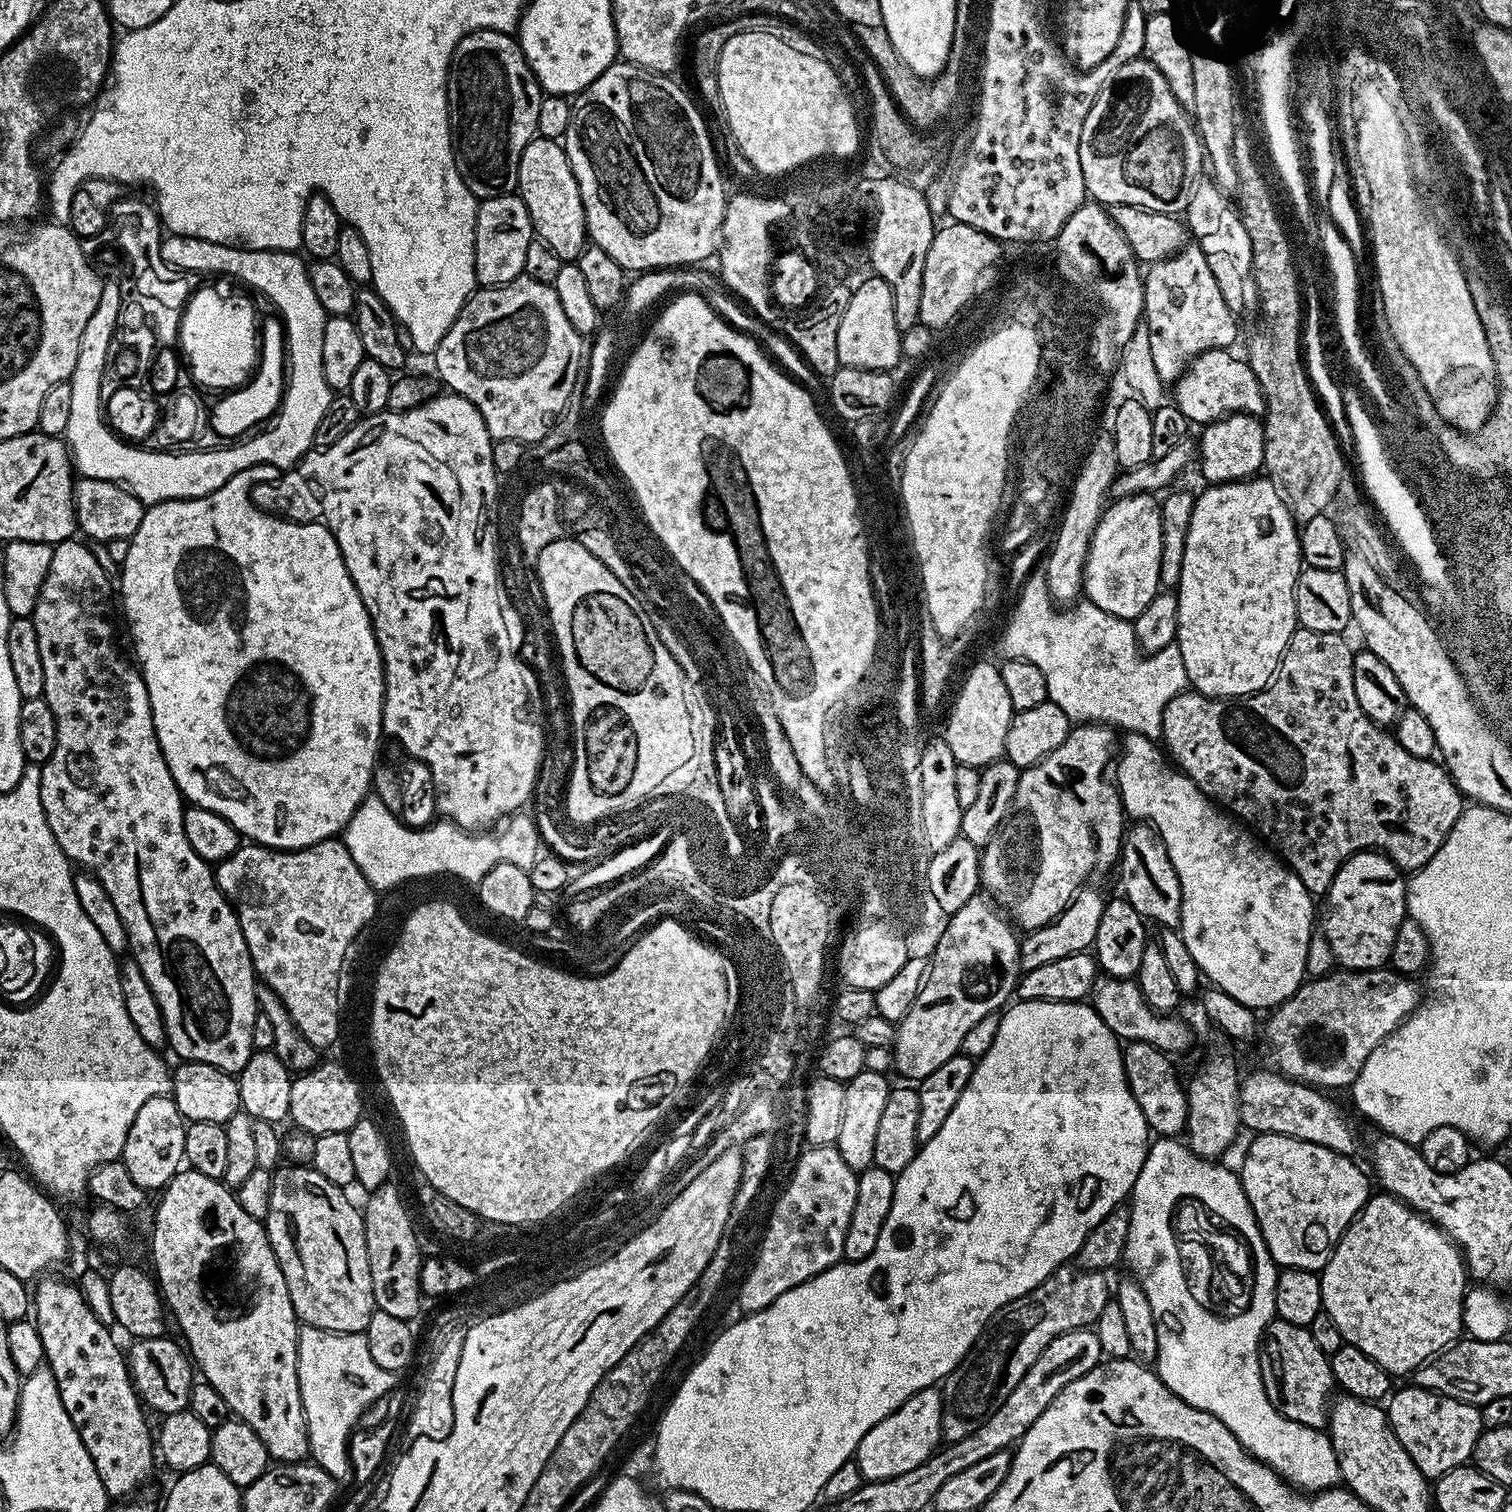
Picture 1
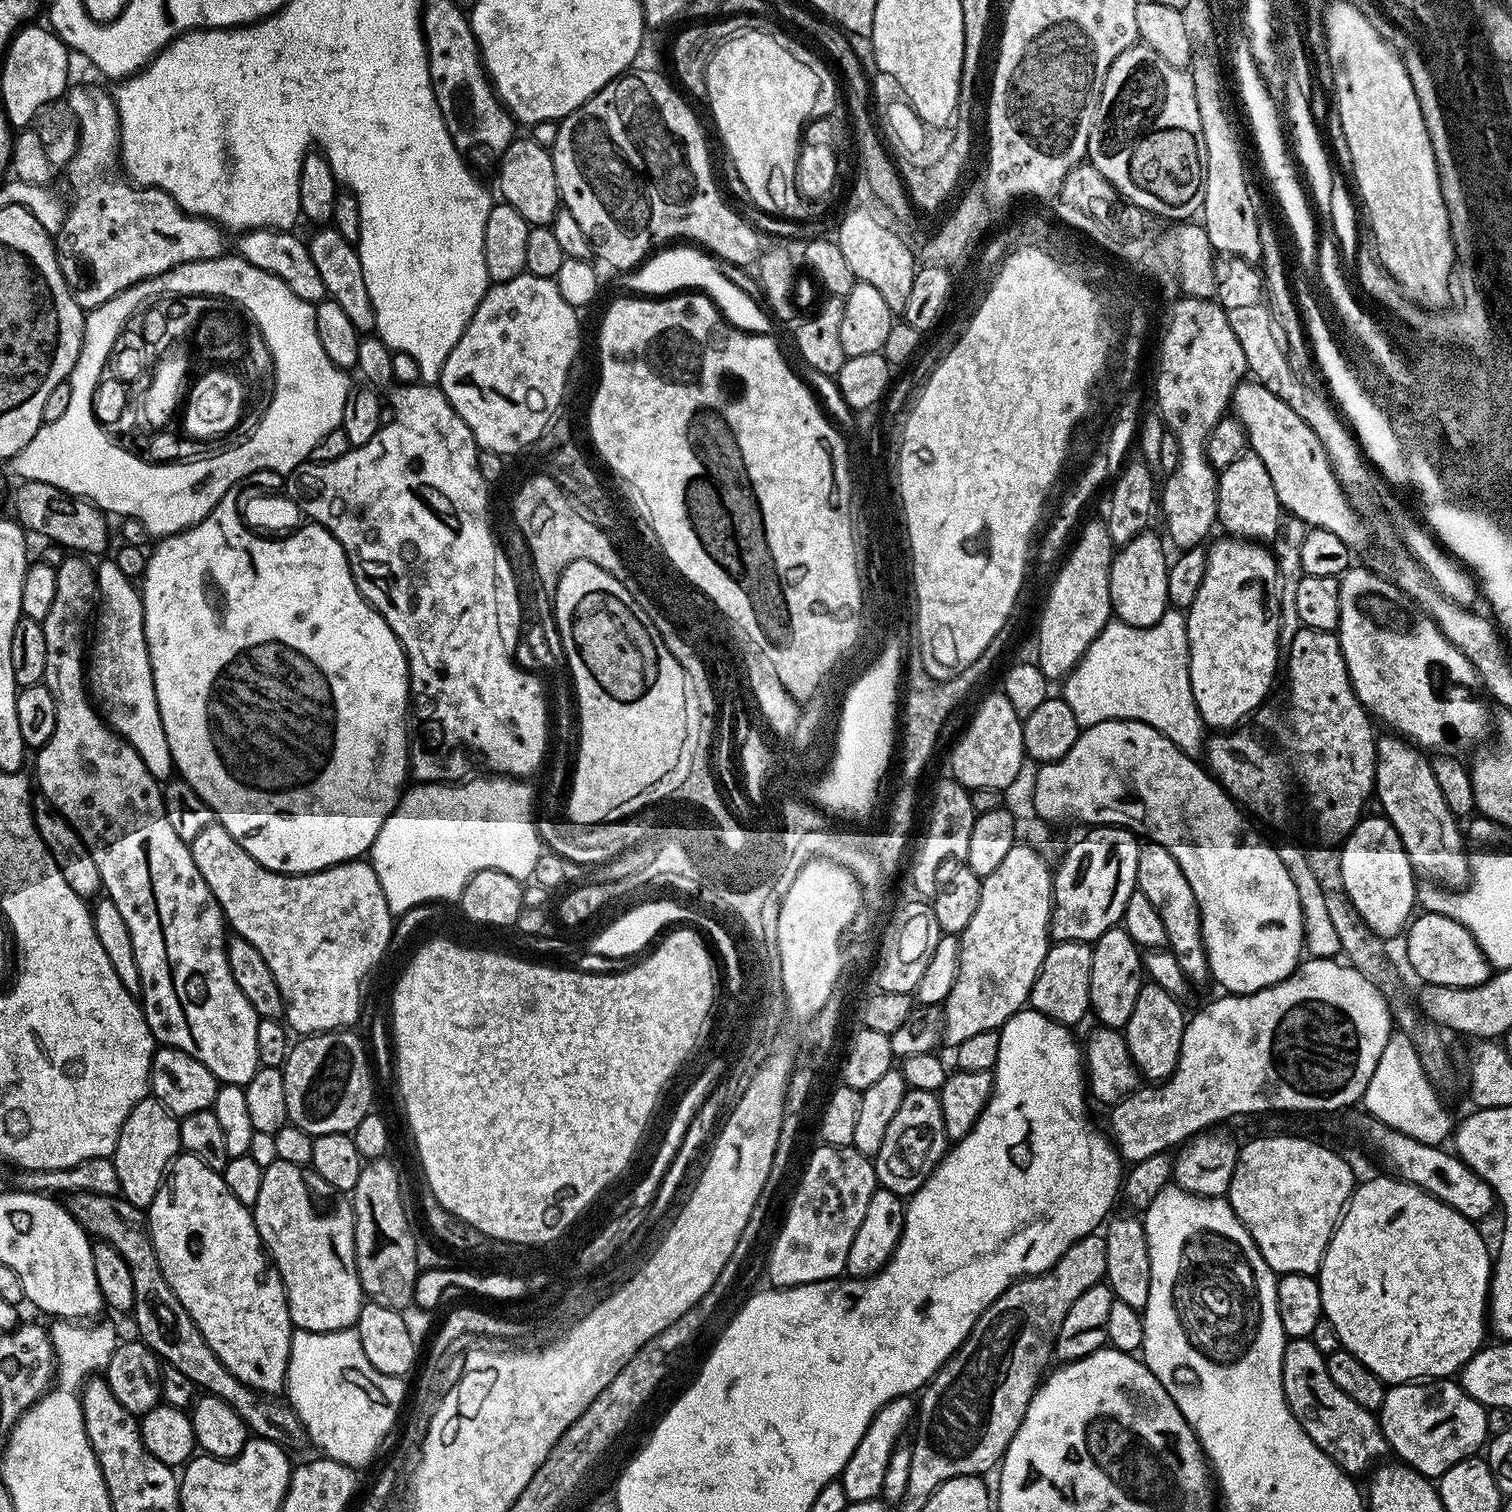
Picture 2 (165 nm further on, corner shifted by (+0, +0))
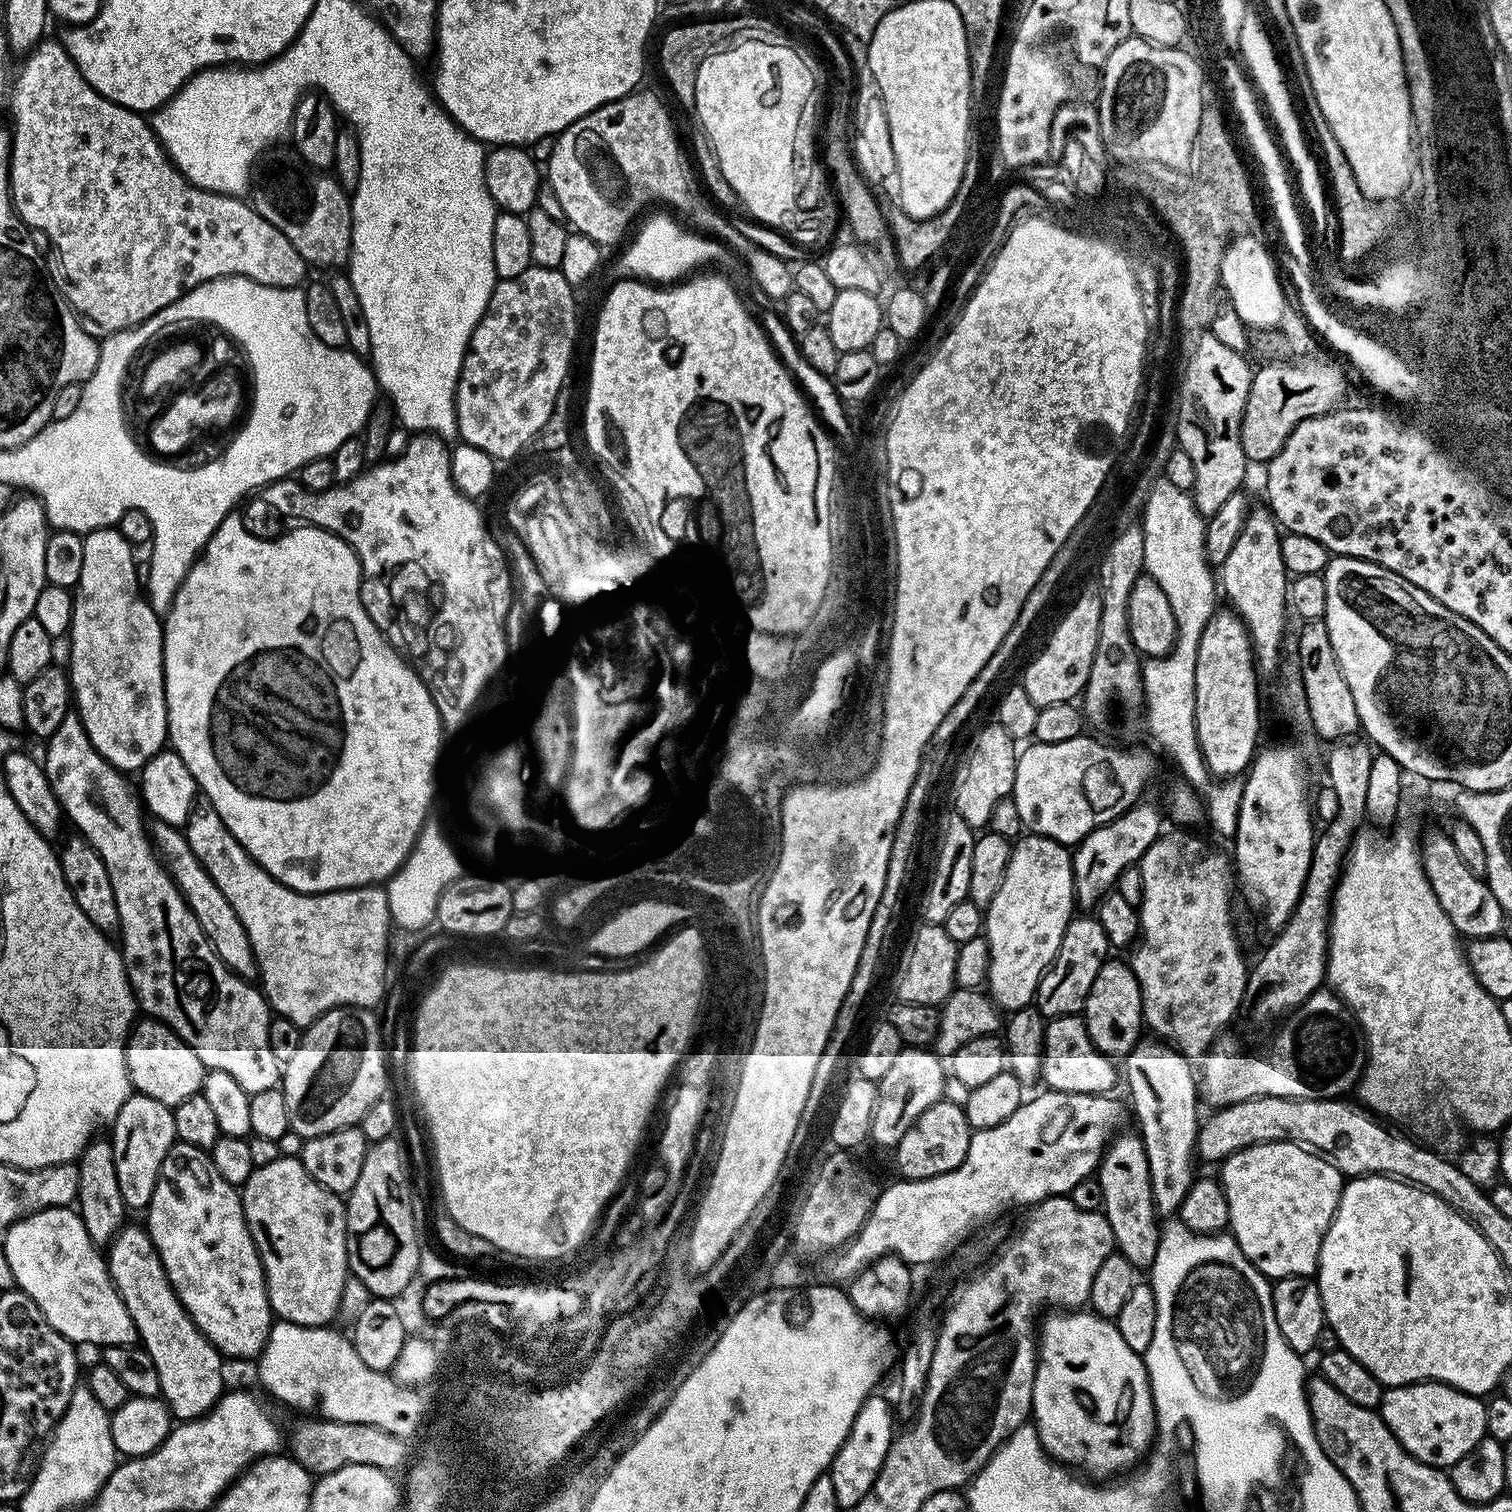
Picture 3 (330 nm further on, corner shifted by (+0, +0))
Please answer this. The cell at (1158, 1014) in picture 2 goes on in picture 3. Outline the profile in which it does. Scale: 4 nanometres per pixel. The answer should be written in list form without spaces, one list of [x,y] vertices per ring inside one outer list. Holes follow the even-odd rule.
[[[1144,1038],[1132,1047],[1132,1051],[1122,1060],[1122,1076],[1128,1079],[1128,1092],[1132,1095],[1132,1108],[1136,1111],[1136,1124],[1139,1135],[1144,1141],[1146,1162],[1150,1166],[1150,1186],[1152,1200],[1156,1203],[1157,1213],[1161,1217],[1179,1213],[1182,1198],[1190,1190],[1194,1173],[1192,1160],[1196,1151],[1196,1100],[1198,1104],[1198,1076],[1190,1065],[1189,1059],[1178,1049],[1164,1043],[1159,1038]]]

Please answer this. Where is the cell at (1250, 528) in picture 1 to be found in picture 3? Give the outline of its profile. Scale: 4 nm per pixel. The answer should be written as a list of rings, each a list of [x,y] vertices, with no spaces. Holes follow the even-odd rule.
[[[1231,610],[1213,612],[1198,642],[1194,679],[1196,737],[1206,766],[1212,771],[1213,777],[1239,777],[1251,765],[1258,751],[1256,739],[1260,736],[1260,688],[1256,685],[1256,676],[1258,677],[1258,669],[1252,654],[1252,640],[1248,637],[1248,627]]]

